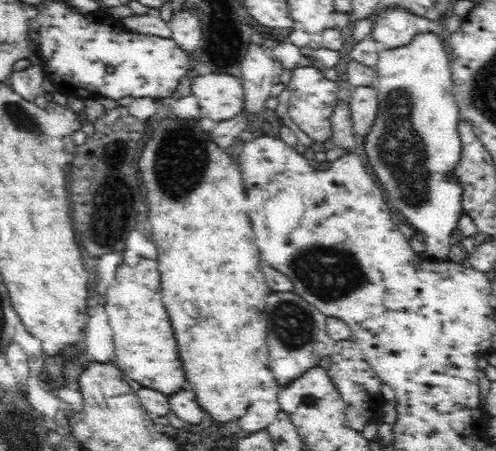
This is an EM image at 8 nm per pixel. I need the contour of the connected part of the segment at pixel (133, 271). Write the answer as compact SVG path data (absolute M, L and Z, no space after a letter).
M141 258L136 264L131 264L130 266L120 264L120 266L118 266L118 270L116 270L116 286L114 286L114 290L110 290L110 296L108 296L108 300L105 300L104 308L105 313L108 314L107 324L109 324L111 332L113 332L115 358L117 358L119 369L127 376L127 378L136 380L142 387L157 390L168 396L178 392L180 389L185 390L186 382L184 382L184 388L182 388L182 372L178 372L178 356L174 356L174 336L170 336L170 326L166 324L166 308L162 308L162 300L160 300L160 298L162 298L162 296L158 296L158 268L156 268L154 260Z

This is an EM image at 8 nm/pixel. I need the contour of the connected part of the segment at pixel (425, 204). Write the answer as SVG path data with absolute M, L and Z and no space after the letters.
M427 32L416 35L410 44L402 46L400 48L386 49L378 55L377 63L374 66L375 78L374 78L374 90L377 91L377 116L373 120L370 132L366 136L366 142L364 142L364 152L366 152L366 158L368 158L368 164L372 166L382 190L386 192L386 201L392 208L398 210L398 219L408 220L410 226L414 226L424 238L425 250L431 259L446 261L448 260L448 253L450 252L450 236L458 224L458 220L462 218L465 214L465 209L463 208L463 196L462 196L462 183L457 180L455 176L455 169L461 162L462 144L459 138L459 130L457 126L459 125L459 106L455 102L453 95L453 82L451 82L451 70L449 67L449 58L447 58L447 52L445 51L445 46L443 46L442 41L438 39L435 32Z

